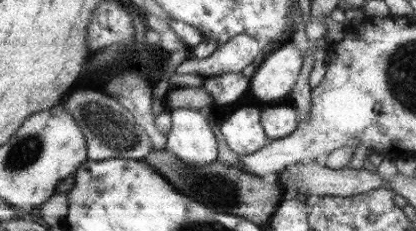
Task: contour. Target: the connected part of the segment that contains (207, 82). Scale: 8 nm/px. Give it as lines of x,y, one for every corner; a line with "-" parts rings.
242,72
224,73
204,78
202,86
207,90
207,93
213,94
216,105
227,105
245,93
245,89
250,87
250,78
245,79

